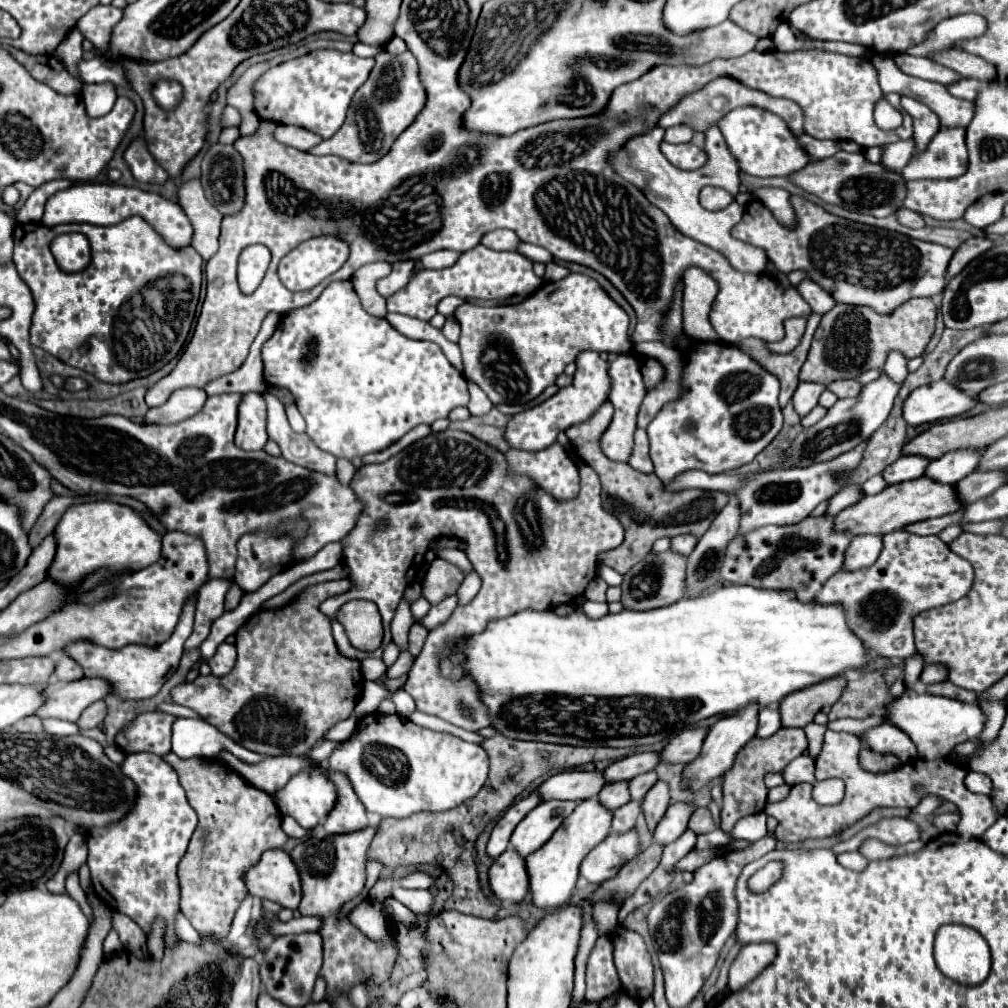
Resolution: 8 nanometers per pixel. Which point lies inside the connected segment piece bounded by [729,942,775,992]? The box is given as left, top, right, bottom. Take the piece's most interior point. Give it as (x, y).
(752, 959)

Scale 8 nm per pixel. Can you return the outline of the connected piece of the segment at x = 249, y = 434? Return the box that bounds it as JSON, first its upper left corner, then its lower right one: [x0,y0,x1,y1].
[235,392,267,450]

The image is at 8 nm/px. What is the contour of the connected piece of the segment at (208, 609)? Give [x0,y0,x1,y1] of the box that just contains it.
[185,580,233,650]

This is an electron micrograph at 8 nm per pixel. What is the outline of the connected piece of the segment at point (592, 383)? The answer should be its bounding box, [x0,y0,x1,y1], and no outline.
[505,350,611,452]

